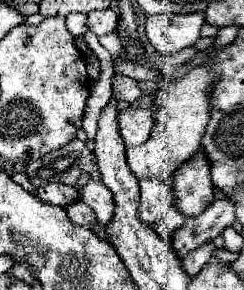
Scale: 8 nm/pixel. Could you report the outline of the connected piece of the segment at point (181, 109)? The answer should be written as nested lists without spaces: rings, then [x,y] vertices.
[[[198,67],[166,87],[168,97],[164,107],[160,107],[156,113],[156,125],[150,139],[144,145],[130,147],[126,151],[128,165],[138,181],[144,177],[158,177],[162,181],[168,181],[182,163],[190,161],[200,151],[206,121],[210,119],[210,105],[206,105],[202,89],[206,89],[206,73],[202,73],[202,69]]]

